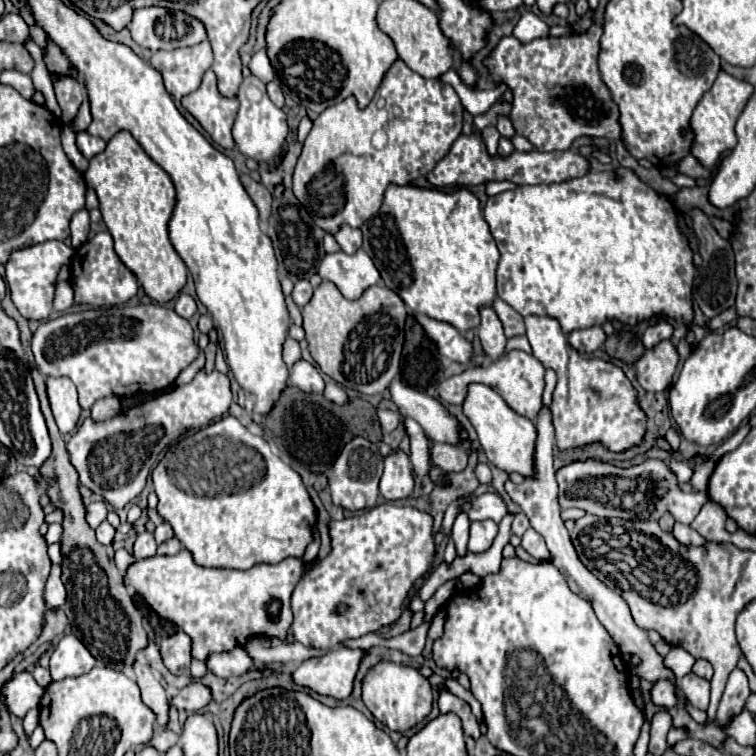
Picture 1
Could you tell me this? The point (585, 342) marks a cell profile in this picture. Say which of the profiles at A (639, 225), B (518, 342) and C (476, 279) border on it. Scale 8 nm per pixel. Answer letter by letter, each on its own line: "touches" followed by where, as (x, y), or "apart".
A: touches (583, 327)
B: apart
C: apart

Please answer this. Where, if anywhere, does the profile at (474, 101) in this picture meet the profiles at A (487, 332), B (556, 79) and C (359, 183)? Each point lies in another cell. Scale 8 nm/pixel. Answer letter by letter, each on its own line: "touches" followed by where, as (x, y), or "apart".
A: apart
B: touches (505, 85)
C: touches (454, 91)

